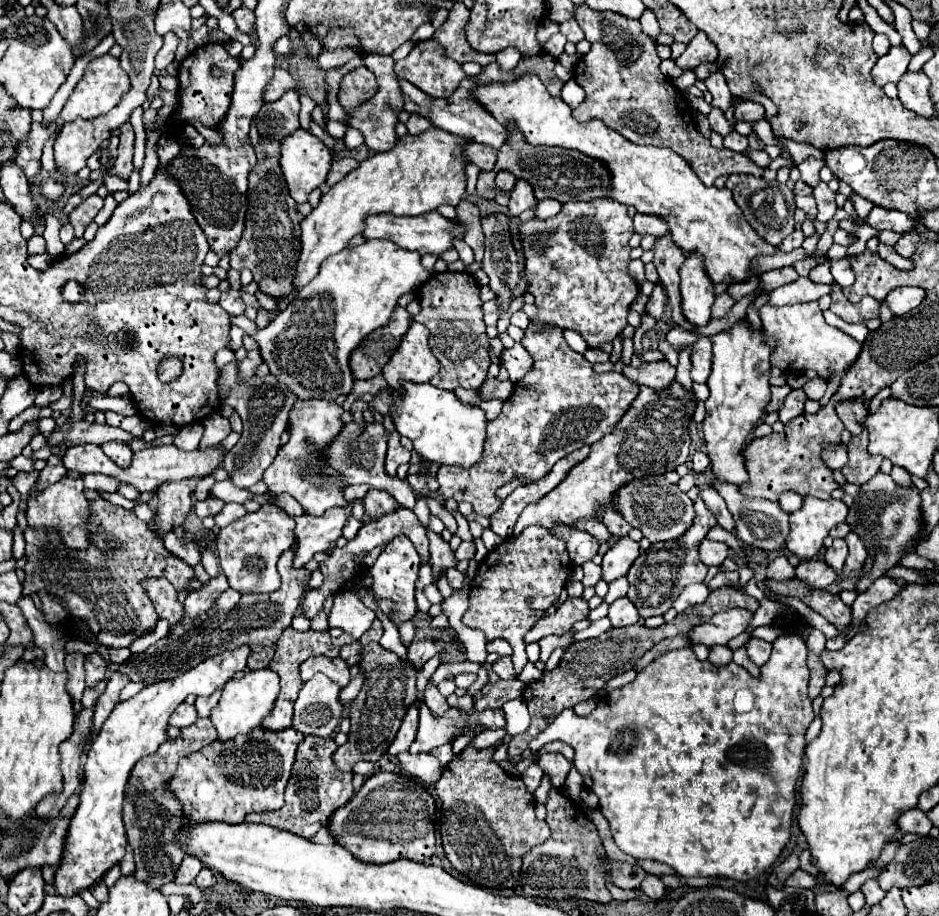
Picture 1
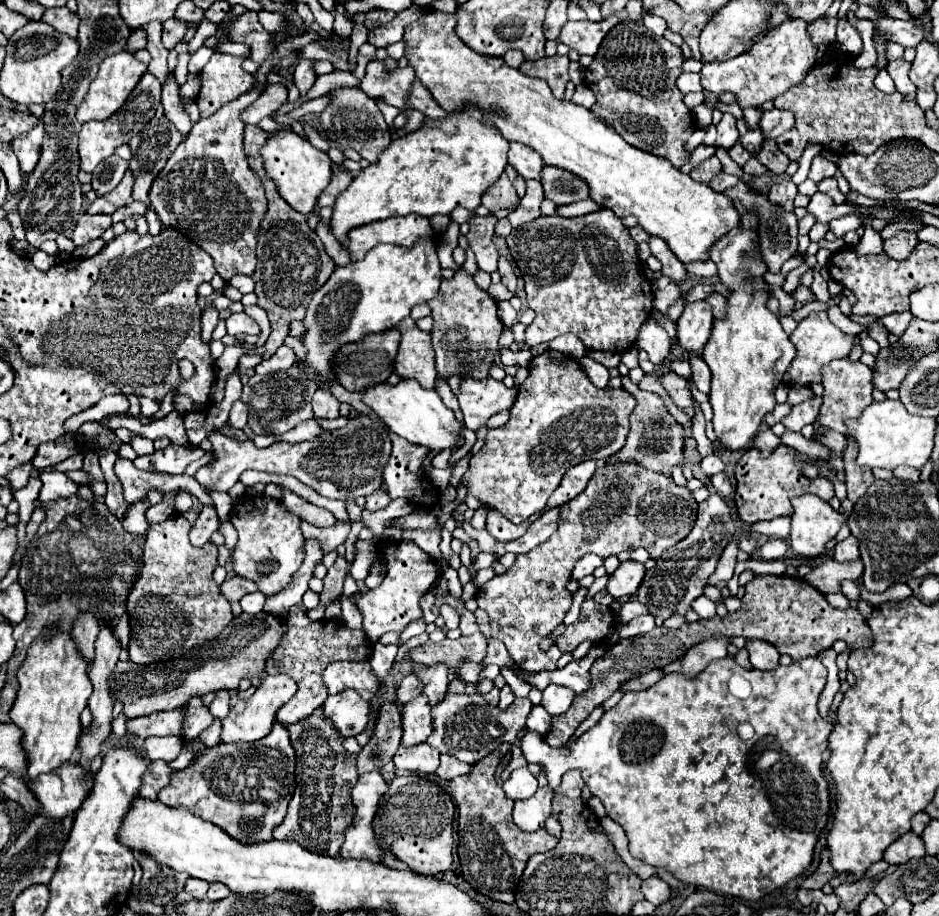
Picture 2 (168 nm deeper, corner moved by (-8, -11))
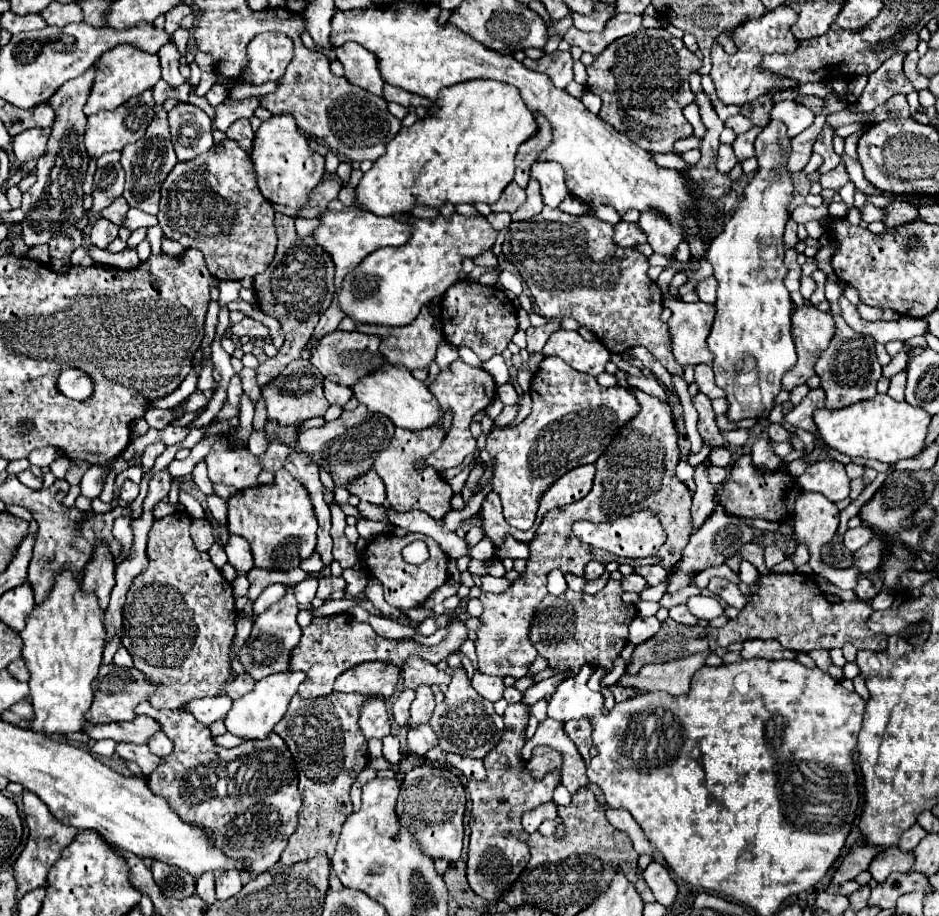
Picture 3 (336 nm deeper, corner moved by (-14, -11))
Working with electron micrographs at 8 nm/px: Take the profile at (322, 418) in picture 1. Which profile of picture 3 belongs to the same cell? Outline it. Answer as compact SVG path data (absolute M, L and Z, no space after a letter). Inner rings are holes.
M323 382L323 388L325 388L325 398L329 404L339 404L339 406L345 406L351 398L351 388L347 386L339 386L339 384L333 384L333 382Z

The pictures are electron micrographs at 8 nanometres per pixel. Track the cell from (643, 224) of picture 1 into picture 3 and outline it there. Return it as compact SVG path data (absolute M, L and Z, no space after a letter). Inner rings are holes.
M619 222L615 226L615 244L619 246L637 246L637 244L645 244L645 234L641 232L641 228L637 224L629 224L629 222Z

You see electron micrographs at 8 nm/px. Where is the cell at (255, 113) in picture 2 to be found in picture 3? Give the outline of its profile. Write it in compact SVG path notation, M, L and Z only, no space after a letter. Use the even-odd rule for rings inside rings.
M251 96L245 100L233 100L233 98L225 98L225 102L221 102L215 108L215 120L213 126L217 130L227 130L235 120L239 118L251 118L253 112L259 108L261 98L259 96Z

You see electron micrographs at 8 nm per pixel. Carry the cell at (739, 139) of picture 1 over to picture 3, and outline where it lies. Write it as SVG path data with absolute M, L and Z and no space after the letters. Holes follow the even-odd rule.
M755 126L755 128L751 128L749 132L745 132L745 134L739 134L737 136L737 140L733 142L733 148L735 148L735 156L737 156L737 160L739 162L743 162L743 160L747 160L747 158L753 158L755 154L753 154L753 142L755 142L755 138L757 138L757 134L761 132L761 128L759 126Z

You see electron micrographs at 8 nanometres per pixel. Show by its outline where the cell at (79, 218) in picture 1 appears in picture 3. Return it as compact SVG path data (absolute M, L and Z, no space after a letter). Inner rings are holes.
M97 218L91 228L91 242L99 248L107 248L107 244L113 238L117 238L117 230L119 230L119 226L109 222L107 218Z

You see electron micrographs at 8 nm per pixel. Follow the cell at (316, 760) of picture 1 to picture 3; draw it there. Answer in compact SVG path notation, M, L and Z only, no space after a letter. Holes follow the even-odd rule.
M341 692L315 700L301 700L295 696L285 718L281 718L281 722L275 726L275 732L287 742L297 762L299 792L303 798L299 826L281 854L281 862L287 866L305 862L307 858L315 858L319 854L331 858L335 852L335 842L339 840L339 830L347 820L347 814L353 814L349 788L369 760L367 740L357 726L363 700L363 694Z

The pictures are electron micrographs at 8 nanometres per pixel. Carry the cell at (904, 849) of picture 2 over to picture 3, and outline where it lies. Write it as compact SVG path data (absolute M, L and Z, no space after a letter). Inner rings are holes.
M893 846L881 850L873 858L873 862L869 864L869 872L873 874L873 880L883 882L891 872L909 872L913 862L915 860L911 858L911 852L903 852L899 850L899 846Z

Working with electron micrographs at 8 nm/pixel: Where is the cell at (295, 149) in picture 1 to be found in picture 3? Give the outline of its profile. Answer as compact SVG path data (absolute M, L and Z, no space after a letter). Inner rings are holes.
M289 114L273 116L261 124L255 134L251 160L263 196L273 204L291 206L295 210L307 206L307 194L311 194L311 190L323 182L325 174L325 158L309 148L307 138L299 132L295 120Z

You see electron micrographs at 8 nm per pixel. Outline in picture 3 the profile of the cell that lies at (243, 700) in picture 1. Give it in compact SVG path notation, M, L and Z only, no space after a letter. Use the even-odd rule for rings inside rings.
M281 672L281 674L271 674L263 680L259 680L251 692L247 692L243 698L233 702L231 710L225 716L227 732L231 732L239 738L247 738L247 740L267 738L267 734L273 732L273 726L287 712L287 706L289 706L291 698L295 696L295 692L303 680L305 680L303 672Z

